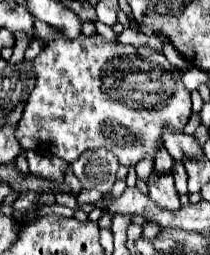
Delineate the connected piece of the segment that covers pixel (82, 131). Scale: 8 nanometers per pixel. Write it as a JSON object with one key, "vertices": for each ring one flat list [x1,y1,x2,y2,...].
{"vertices":[[36,21,34,35,46,41,42,53,34,59,36,71,36,89,32,91,24,115,16,127,16,135,24,151,30,149,48,149,58,159,70,163,80,157,86,149,110,149,118,155,120,165,132,167,146,153,154,153,162,145,162,129,170,127,172,131,182,133,188,117,192,113,190,93,182,83,182,73,176,71,170,61,160,51,148,47,120,45,110,43,104,37,86,37,78,35,76,39,66,39,50,25]]}

